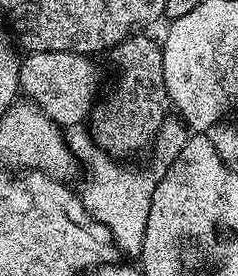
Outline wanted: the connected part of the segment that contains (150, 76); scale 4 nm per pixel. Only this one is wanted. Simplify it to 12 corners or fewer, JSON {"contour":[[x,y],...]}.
{"contour":[[129,39],[89,117],[114,154],[143,152],[172,107],[162,47]]}

